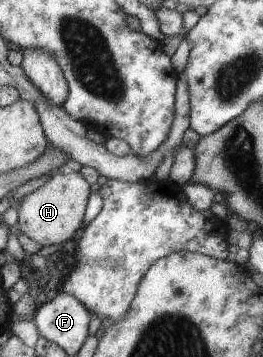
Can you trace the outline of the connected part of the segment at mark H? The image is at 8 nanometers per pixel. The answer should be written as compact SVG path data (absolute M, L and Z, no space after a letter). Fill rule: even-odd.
M65 170L55 173L44 184L30 192L17 209L17 226L22 234L34 240L38 246L54 246L73 241L82 227L82 215L90 185L78 171Z

